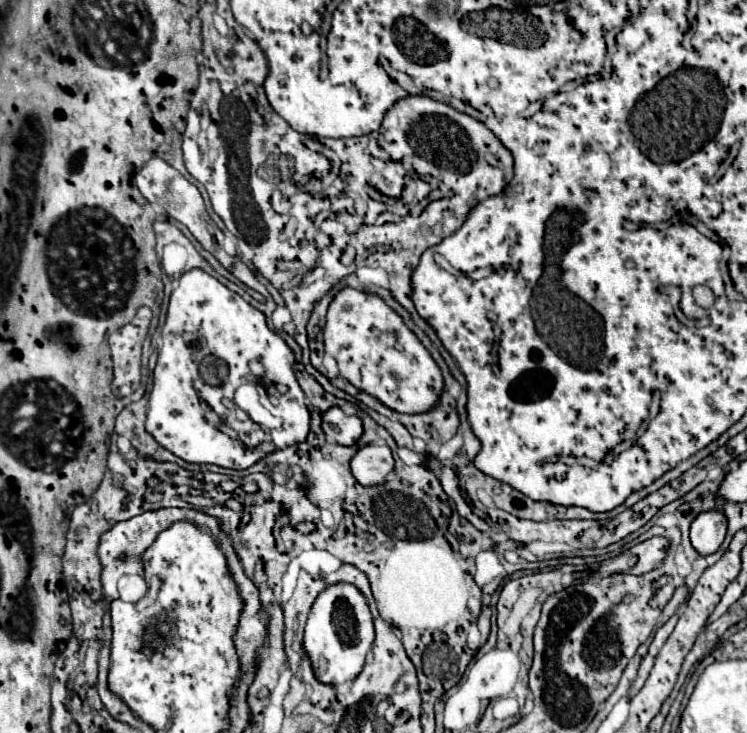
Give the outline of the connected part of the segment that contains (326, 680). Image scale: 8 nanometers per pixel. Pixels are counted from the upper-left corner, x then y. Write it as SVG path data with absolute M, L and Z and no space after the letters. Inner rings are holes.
M329 585L323 593L319 593L311 607L303 639L305 653L311 661L313 675L319 683L341 685L357 679L365 663L365 653L369 651L373 639L375 631L371 611L367 609L367 601L359 593L359 589L355 589L355 585Z

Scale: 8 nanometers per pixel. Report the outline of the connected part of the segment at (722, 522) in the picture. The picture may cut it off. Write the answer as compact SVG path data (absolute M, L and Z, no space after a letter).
M701 513L699 517L695 517L695 521L691 523L691 545L699 555L711 555L719 549L719 545L725 539L725 531L727 531L727 519L723 517L723 513Z

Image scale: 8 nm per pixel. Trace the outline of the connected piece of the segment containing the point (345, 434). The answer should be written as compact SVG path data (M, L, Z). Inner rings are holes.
M335 407L323 415L323 431L329 441L349 447L361 439L363 425L359 417L345 415L339 407Z

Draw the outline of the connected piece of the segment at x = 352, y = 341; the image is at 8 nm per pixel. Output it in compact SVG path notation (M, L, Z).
M353 287L341 289L329 305L323 339L325 353L337 361L341 377L359 391L377 397L389 409L415 415L437 405L443 391L441 369L417 335L379 295Z

